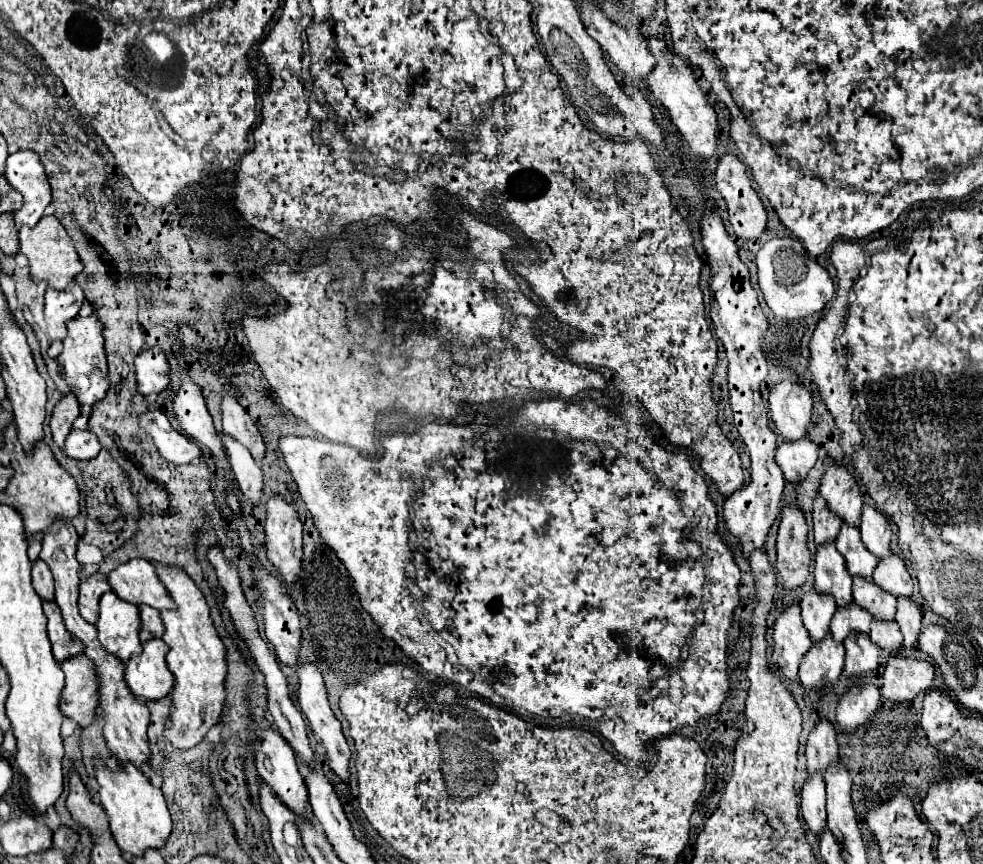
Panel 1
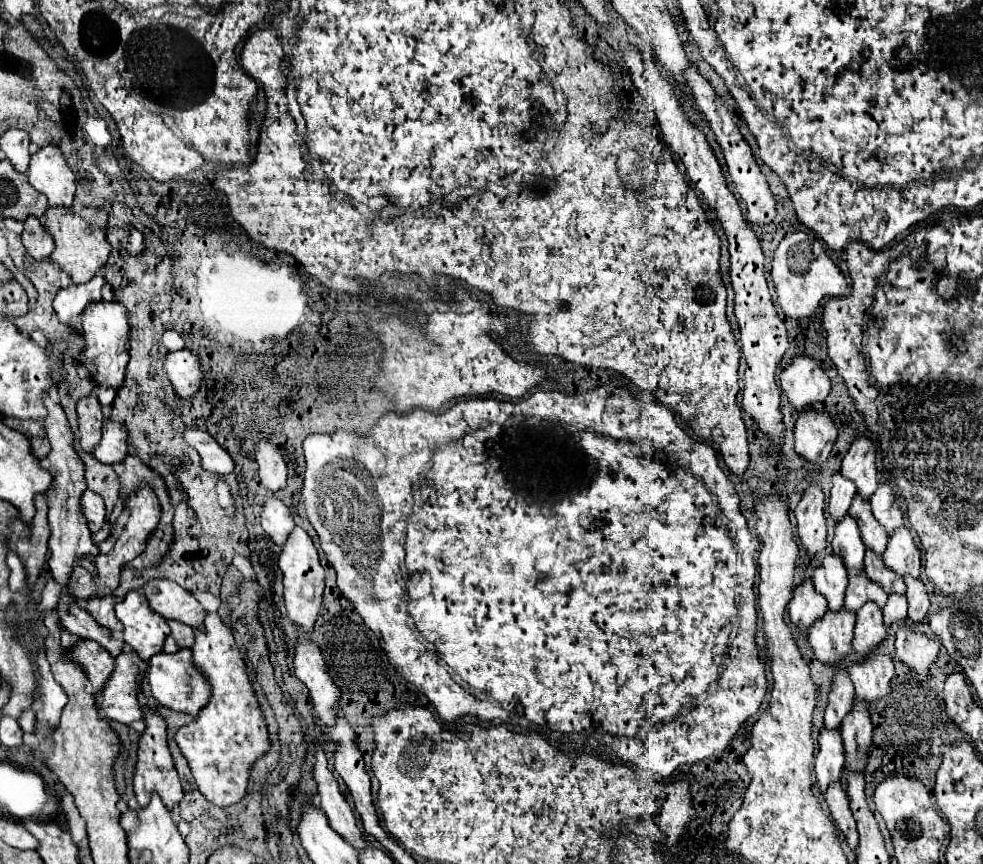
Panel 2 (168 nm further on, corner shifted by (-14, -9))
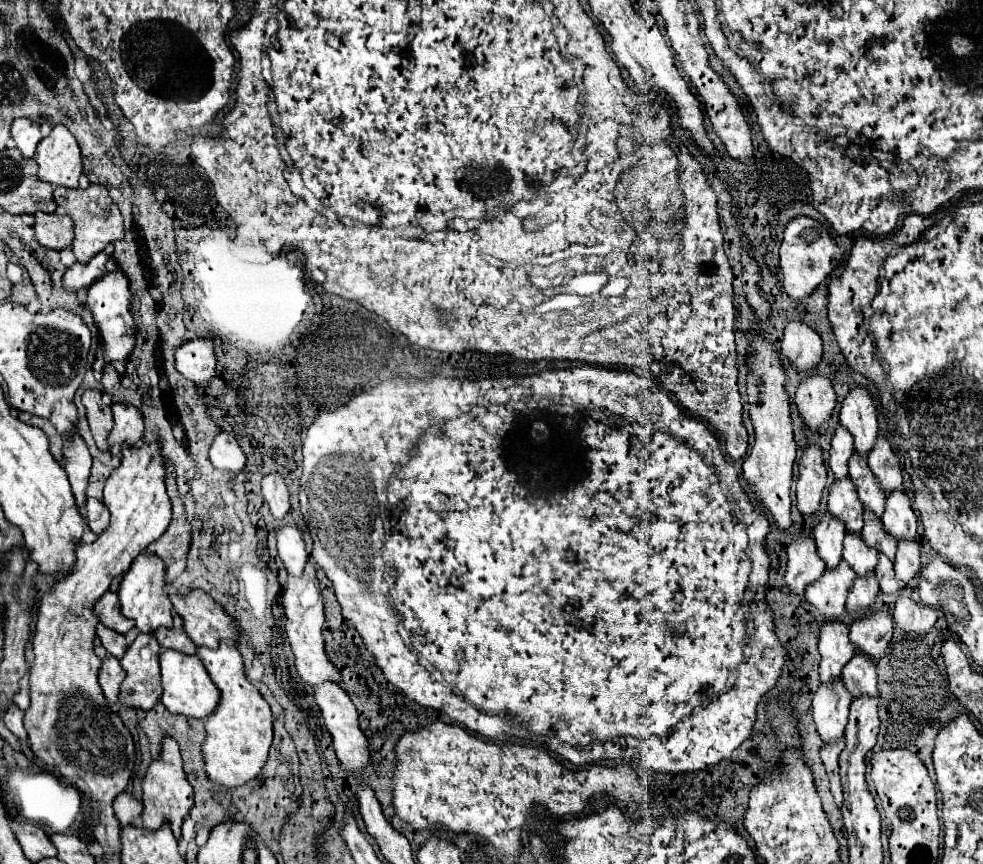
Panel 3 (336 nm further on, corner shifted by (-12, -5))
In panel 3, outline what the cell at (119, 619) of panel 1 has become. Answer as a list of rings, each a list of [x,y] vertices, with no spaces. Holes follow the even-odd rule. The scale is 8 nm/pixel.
[[[142,553],[136,557],[132,567],[126,571],[122,583],[120,583],[120,605],[122,605],[122,615],[128,619],[136,621],[136,627],[142,633],[154,631],[156,627],[172,625],[172,601],[166,593],[166,577],[164,577],[164,561],[152,553]]]

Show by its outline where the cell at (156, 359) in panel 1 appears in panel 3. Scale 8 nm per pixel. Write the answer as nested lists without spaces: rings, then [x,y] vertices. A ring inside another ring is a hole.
[[[194,339],[176,349],[176,369],[196,385],[216,375],[216,353],[212,339]]]

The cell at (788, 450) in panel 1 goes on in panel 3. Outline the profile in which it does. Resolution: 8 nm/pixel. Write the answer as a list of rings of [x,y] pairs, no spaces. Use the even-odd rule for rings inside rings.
[[[812,373],[802,379],[794,397],[802,421],[810,429],[818,429],[836,407],[836,393],[832,381],[820,373]]]

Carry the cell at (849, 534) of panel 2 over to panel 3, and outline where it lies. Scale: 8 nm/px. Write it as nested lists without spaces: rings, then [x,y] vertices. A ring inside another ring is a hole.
[[[848,477],[844,481],[834,481],[828,491],[828,511],[844,521],[848,531],[860,533],[862,529],[862,505],[856,497],[856,487]]]

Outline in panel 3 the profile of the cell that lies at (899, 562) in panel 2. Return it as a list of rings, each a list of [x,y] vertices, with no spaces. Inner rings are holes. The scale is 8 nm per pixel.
[[[902,487],[888,493],[882,523],[884,523],[884,529],[888,533],[892,533],[896,539],[900,539],[900,537],[914,539],[916,537],[916,527],[918,527],[916,513],[910,505],[910,497],[906,495],[906,491]]]

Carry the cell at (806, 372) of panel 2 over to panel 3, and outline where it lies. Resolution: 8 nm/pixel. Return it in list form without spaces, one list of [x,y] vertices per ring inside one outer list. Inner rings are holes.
[[[788,321],[784,327],[784,339],[780,343],[780,353],[792,363],[800,373],[810,373],[818,367],[822,357],[820,335],[804,321]]]

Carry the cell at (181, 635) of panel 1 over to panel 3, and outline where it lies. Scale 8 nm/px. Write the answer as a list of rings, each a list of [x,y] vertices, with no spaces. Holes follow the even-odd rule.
[[[220,643],[218,649],[200,647],[198,653],[200,661],[204,663],[210,679],[220,689],[222,697],[216,711],[206,719],[206,741],[204,741],[204,761],[208,777],[226,787],[238,787],[246,781],[254,779],[266,759],[268,749],[272,745],[272,713],[270,705],[258,693],[258,689],[246,679],[242,655],[236,647],[228,643]]]

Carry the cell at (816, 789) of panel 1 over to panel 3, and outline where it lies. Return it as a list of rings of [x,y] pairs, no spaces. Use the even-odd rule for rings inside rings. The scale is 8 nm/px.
[[[836,677],[832,685],[820,683],[814,693],[812,711],[822,741],[834,741],[844,735],[844,725],[848,721],[848,709],[852,699],[852,693],[844,689],[842,677]]]

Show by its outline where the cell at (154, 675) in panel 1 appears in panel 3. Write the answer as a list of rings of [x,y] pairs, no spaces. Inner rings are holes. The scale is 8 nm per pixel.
[[[162,651],[160,669],[162,669],[162,687],[164,687],[160,701],[170,713],[204,719],[216,709],[220,701],[220,691],[216,689],[216,685],[212,685],[212,679],[208,677],[202,661],[196,655],[186,655],[178,651]]]

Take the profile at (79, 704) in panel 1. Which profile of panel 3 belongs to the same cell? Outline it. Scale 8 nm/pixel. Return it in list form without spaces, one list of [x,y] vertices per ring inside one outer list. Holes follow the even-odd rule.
[[[140,633],[136,641],[126,649],[120,663],[124,665],[126,679],[122,685],[120,701],[126,707],[152,709],[160,701],[160,645],[154,637]]]

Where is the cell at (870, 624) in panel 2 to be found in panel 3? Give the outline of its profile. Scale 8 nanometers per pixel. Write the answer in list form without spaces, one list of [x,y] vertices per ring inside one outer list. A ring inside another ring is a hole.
[[[868,573],[868,577],[856,577],[856,581],[852,583],[852,589],[848,591],[846,609],[852,613],[858,613],[858,615],[868,613],[874,605],[878,591],[880,591],[880,587],[878,587],[874,573]]]

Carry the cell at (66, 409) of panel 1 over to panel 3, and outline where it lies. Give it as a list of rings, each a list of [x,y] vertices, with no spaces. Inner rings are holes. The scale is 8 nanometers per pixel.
[[[94,389],[84,391],[82,405],[88,411],[88,423],[90,423],[90,429],[92,429],[92,435],[94,435],[98,449],[100,451],[108,449],[108,433],[114,425],[114,417],[112,417],[110,407],[102,401],[102,393],[94,391]]]

